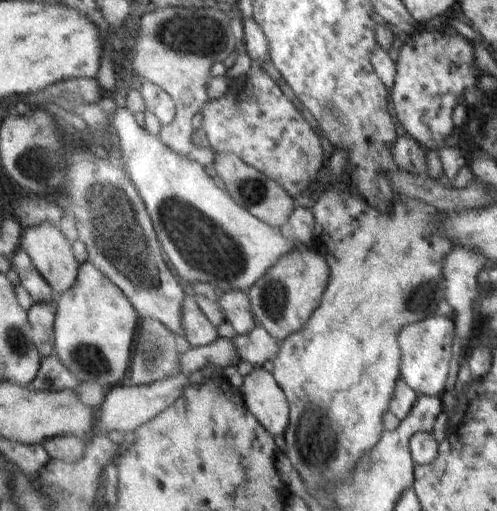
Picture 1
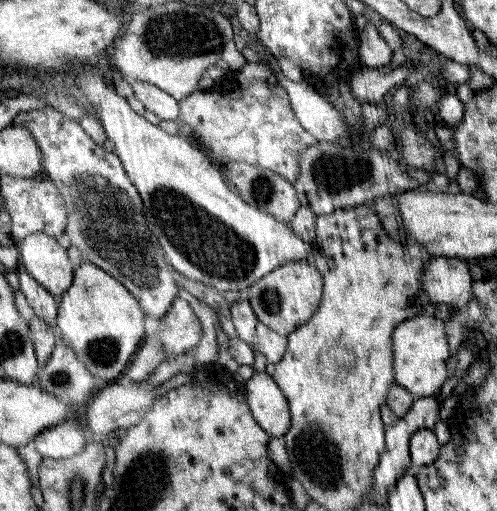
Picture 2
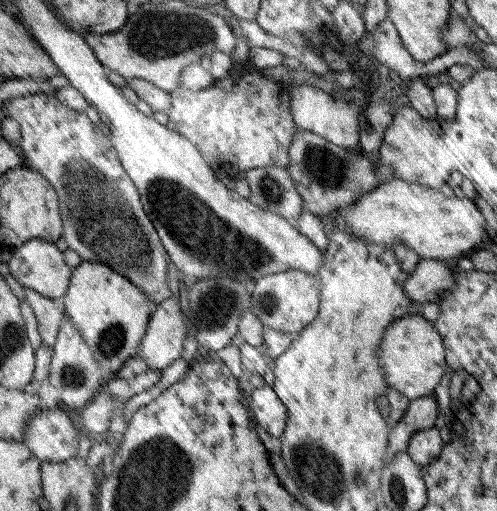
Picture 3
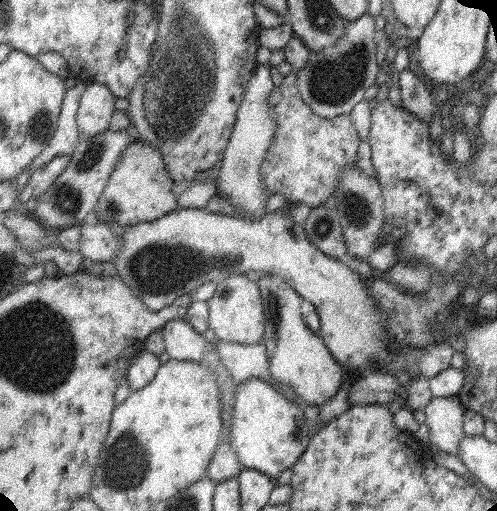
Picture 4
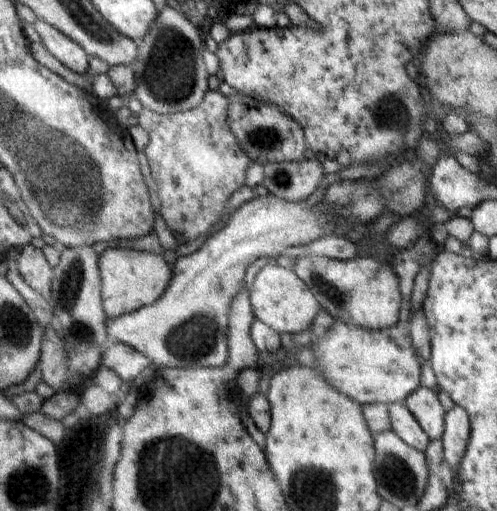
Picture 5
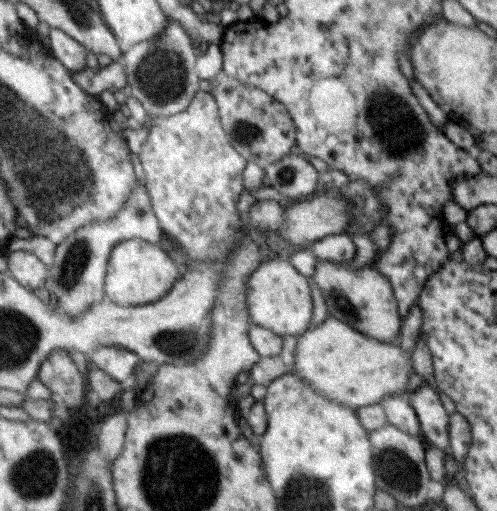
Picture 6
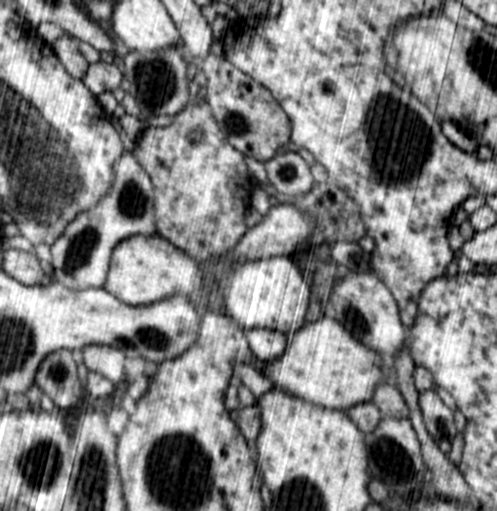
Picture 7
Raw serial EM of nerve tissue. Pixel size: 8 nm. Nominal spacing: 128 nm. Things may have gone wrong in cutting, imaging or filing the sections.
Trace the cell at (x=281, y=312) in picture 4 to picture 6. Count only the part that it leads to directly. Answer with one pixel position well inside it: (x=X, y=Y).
(x=362, y=299)

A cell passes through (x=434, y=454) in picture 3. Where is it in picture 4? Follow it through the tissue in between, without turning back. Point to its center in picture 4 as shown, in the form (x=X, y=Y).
(x=226, y=507)

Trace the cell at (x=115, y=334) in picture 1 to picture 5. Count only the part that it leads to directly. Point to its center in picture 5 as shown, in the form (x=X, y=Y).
(x=132, y=280)

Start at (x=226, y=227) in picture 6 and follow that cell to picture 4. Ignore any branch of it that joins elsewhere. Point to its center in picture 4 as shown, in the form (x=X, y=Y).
(x=309, y=154)

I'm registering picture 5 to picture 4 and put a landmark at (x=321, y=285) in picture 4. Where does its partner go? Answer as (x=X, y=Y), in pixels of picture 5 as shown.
(x=319, y=222)

